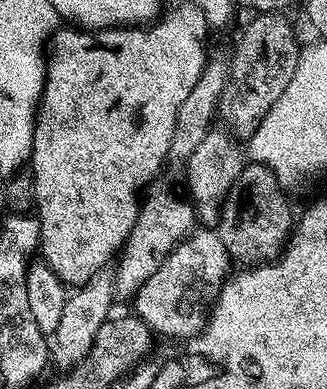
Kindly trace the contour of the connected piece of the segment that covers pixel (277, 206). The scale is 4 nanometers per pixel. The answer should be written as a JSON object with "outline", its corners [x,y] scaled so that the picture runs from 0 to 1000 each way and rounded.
{"outline":[[[765,416],[734,437],[667,537],[661,578],[673,622],[685,622],[706,671],[743,668],[743,681],[786,684],[862,656],[905,573],[902,548],[887,548],[887,524],[862,491],[847,447],[820,427]]]}

